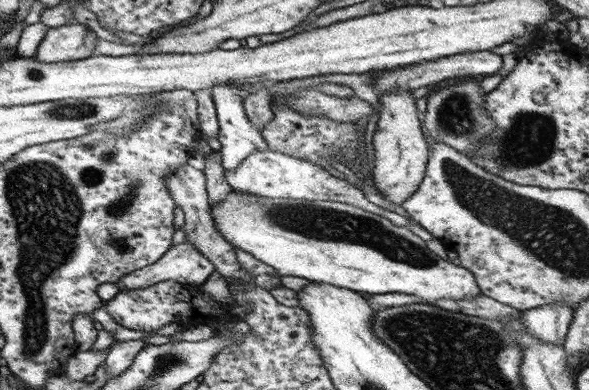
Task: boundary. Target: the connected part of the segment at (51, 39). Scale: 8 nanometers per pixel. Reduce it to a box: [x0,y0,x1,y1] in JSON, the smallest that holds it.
[35,22,95,62]

